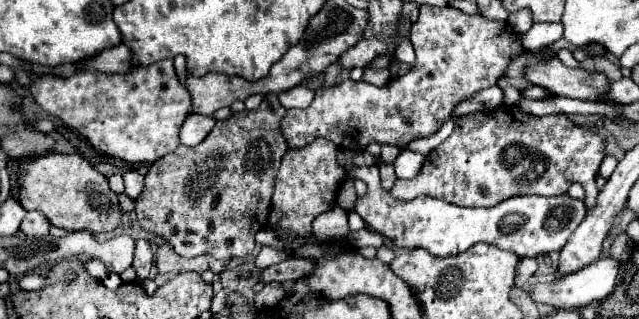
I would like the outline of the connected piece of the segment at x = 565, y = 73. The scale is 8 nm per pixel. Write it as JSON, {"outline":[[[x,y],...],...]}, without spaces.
{"outline":[[[549,58],[543,64],[533,64],[525,70],[525,78],[537,86],[547,88],[557,96],[603,102],[619,106],[605,100],[609,90],[609,78],[603,72],[589,72],[585,68],[569,68],[559,58]]]}

